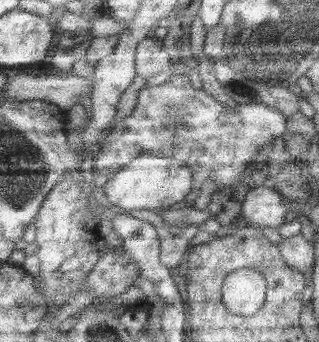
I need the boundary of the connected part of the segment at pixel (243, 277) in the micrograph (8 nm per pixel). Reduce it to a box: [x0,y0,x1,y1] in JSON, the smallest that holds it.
[223,269,269,317]

